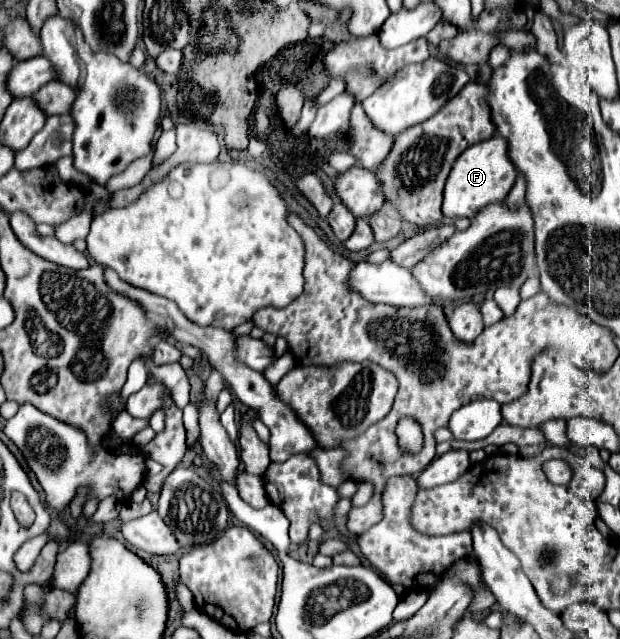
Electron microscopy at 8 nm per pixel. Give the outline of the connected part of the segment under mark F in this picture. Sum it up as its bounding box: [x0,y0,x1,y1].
[443,136,517,218]

